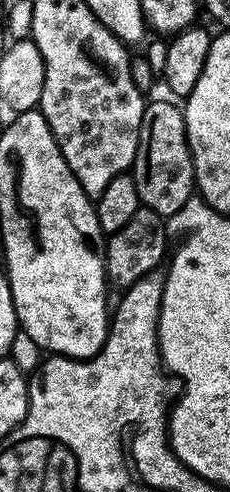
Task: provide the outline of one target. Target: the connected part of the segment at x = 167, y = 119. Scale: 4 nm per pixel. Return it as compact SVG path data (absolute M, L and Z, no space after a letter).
M165 99L146 102L143 125L139 129L139 149L131 168L141 206L149 207L162 217L179 213L179 209L195 195L193 154L185 132L185 113L178 104L176 107L168 103L173 101Z

